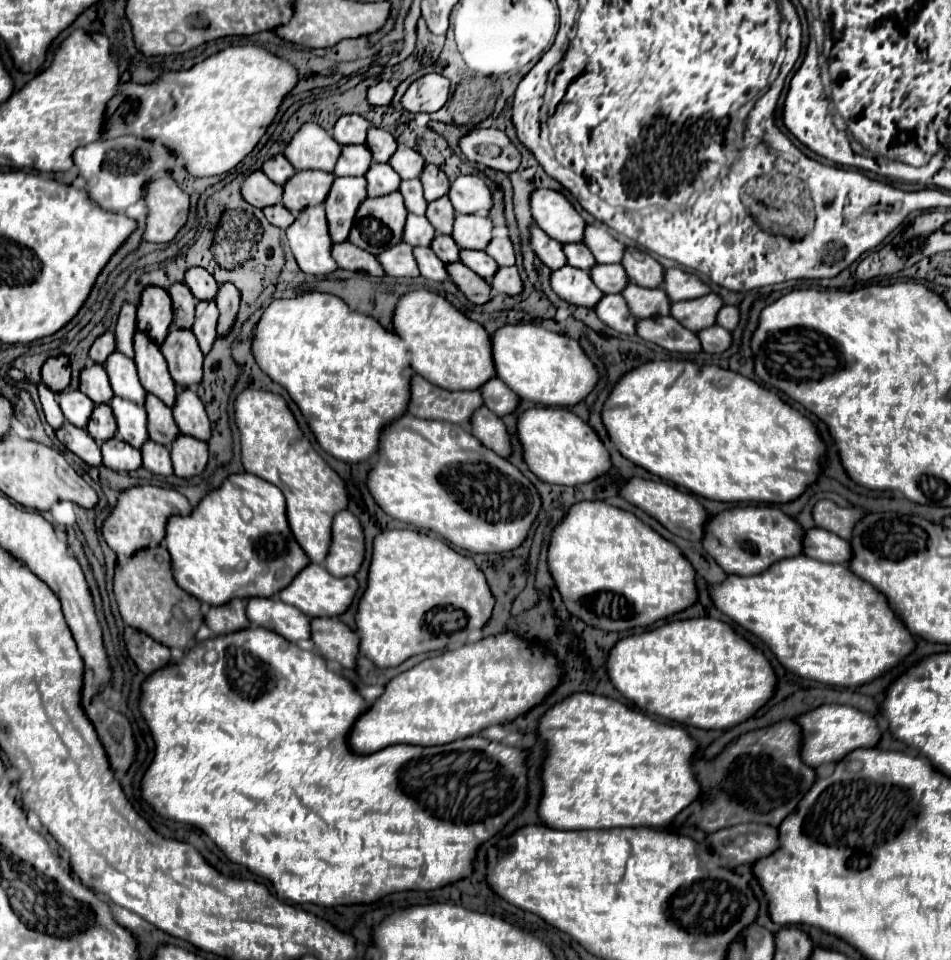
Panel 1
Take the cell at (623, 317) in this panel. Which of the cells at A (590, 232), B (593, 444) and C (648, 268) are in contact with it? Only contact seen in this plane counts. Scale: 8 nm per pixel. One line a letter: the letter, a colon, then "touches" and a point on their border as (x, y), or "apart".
A: apart
B: apart
C: apart

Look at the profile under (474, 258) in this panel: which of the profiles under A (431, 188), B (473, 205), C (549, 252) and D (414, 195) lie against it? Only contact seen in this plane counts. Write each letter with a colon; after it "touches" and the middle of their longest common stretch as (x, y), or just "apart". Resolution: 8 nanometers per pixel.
A: apart
B: apart
C: apart
D: apart

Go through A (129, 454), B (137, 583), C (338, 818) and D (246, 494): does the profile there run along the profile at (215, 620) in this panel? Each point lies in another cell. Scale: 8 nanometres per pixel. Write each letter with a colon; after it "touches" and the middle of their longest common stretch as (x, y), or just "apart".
A: apart
B: touches (202, 615)
C: touches (233, 630)
D: touches (225, 602)

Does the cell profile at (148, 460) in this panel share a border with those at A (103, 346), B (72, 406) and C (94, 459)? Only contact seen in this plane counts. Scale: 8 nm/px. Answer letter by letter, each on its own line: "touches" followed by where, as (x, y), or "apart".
A: apart
B: apart
C: apart

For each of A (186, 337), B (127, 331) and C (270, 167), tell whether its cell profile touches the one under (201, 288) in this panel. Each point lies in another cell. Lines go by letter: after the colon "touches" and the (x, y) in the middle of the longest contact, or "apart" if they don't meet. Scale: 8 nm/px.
A: apart
B: apart
C: apart

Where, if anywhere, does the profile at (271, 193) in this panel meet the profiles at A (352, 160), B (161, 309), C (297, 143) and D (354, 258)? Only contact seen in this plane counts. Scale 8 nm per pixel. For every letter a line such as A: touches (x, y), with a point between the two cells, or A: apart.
A: apart
B: apart
C: apart
D: apart

